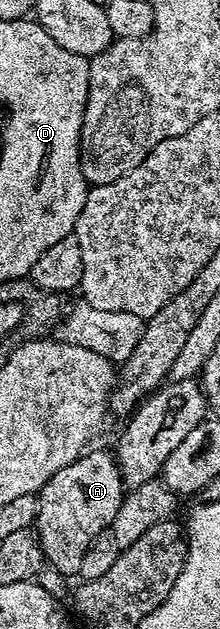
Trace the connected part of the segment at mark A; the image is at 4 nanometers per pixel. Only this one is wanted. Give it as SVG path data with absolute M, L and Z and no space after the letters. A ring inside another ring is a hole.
M91 451L58 469L38 492L34 534L44 551L47 566L58 569L65 577L79 576L86 549L111 528L126 494L115 454Z

